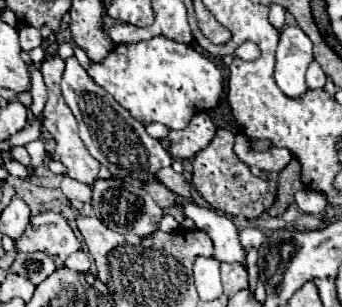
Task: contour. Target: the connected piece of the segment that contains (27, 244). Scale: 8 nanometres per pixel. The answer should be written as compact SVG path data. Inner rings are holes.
M52 211L40 213L30 219L28 229L16 241L16 249L24 253L42 251L46 253L58 267L64 265L68 255L82 247L80 239L74 235L68 221Z

